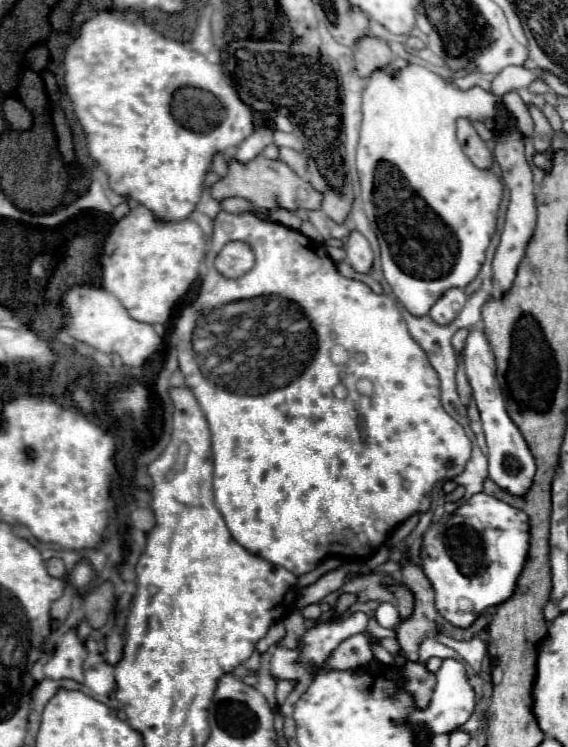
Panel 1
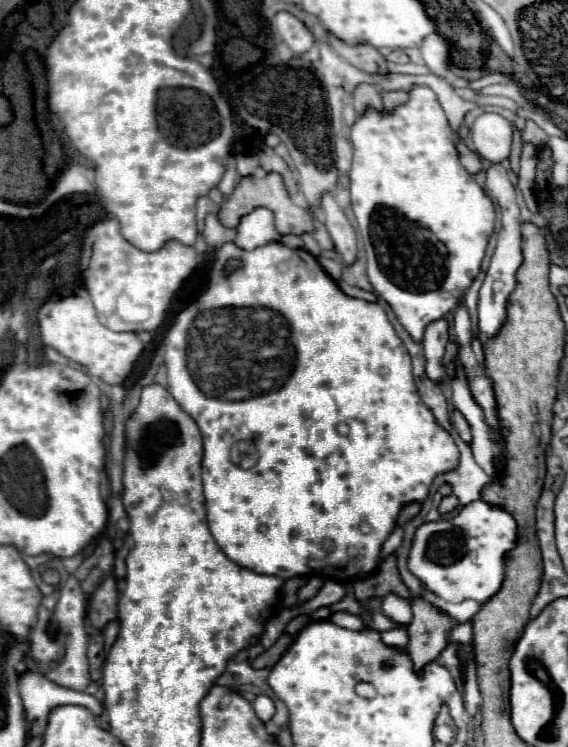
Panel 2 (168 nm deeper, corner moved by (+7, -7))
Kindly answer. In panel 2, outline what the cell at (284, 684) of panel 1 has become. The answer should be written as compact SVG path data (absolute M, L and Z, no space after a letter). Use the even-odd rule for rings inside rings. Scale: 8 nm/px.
M259 695L255 701L253 701L253 707L255 707L255 713L257 717L263 721L263 723L269 723L271 717L275 715L275 703L269 695Z

